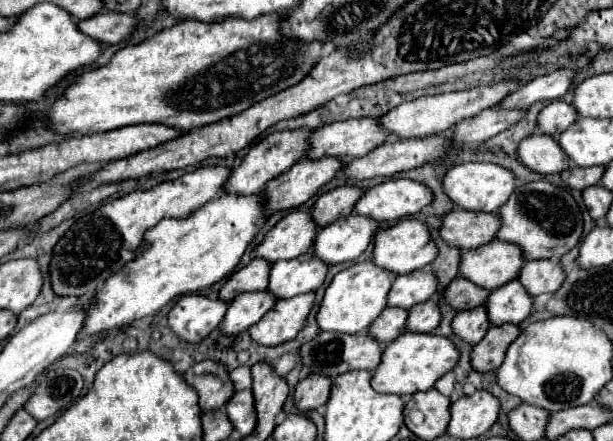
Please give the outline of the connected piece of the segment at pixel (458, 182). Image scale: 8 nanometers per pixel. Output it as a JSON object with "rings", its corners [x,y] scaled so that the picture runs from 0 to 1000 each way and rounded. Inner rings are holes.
{"rings":[[[765,367],[765,372],[739,376],[723,408],[726,435],[739,454],[739,463],[755,476],[772,476],[772,481],[811,481],[817,463],[830,454],[834,435],[840,431],[840,417],[843,417],[843,404],[837,399],[837,390],[801,367]]]}

